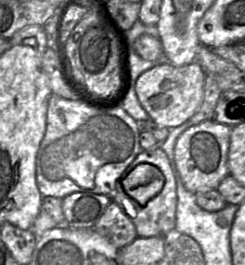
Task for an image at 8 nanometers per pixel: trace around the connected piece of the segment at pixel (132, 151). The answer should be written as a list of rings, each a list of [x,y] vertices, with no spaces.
[[[139,19],[127,31],[130,46],[131,85],[122,106],[104,106],[83,97],[75,100],[52,94],[48,101],[47,126],[36,157],[36,182],[43,197],[64,197],[76,192],[89,192],[111,196],[125,170],[143,151],[139,135],[142,123],[149,116],[141,106],[135,84],[145,71],[162,64],[146,61],[134,50],[134,43],[141,35],[160,39],[156,26],[144,25]]]

